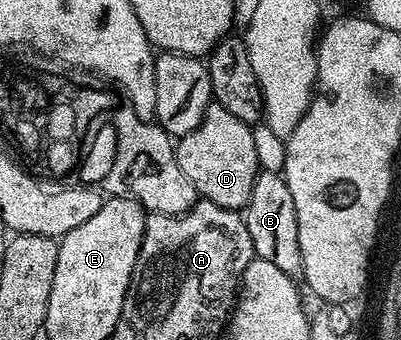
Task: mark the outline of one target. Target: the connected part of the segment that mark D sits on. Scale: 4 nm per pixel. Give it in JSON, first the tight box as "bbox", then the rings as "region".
{"bbox":[174,102,260,209],"region":[[[212,102],[200,126],[196,126],[196,130],[177,141],[174,149],[176,162],[180,162],[184,178],[192,182],[201,199],[216,202],[216,206],[245,209],[246,203],[252,198],[252,186],[260,171],[254,131],[251,125],[240,122],[240,118],[235,118],[233,114],[228,114],[224,106]]]}

